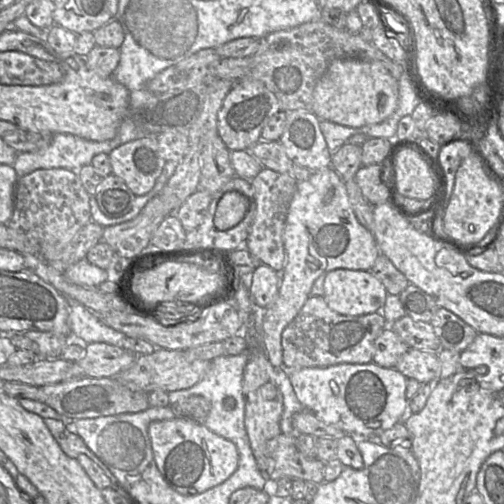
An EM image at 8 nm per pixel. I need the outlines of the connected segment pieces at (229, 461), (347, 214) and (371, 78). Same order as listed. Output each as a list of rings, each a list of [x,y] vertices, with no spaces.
[[[185,418],[154,421],[148,427],[148,434],[159,472],[180,494],[203,493],[223,483],[238,467],[239,454],[234,443],[210,431],[203,423]]]
[[[331,166],[312,171],[308,180],[297,183],[286,217],[283,243],[286,251],[283,278],[281,279],[277,297],[263,310],[262,317],[262,345],[270,363],[276,369],[283,367],[282,332],[294,320],[310,297],[315,280],[321,274],[327,274],[340,268],[370,271],[380,254],[372,232],[358,221],[350,205],[345,181]]]
[[[337,58],[327,67],[313,91],[312,112],[320,119],[349,127],[377,124],[398,106],[399,82],[378,61]]]

